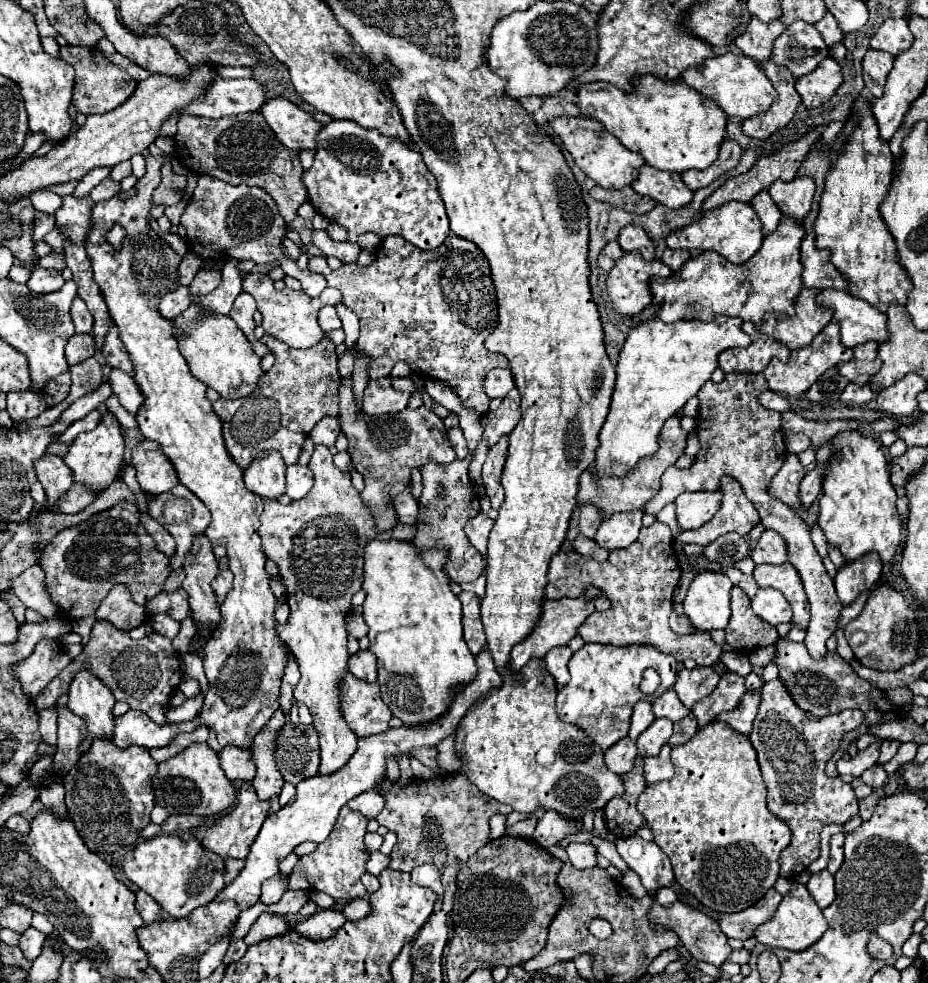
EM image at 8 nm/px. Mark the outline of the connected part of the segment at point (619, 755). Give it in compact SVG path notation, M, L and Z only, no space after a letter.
M622 738L612 748L606 750L606 766L614 774L626 774L634 766L636 754L638 754L636 752L636 742L630 740L630 738Z

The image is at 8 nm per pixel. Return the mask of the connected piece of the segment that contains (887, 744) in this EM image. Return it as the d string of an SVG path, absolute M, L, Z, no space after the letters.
M888 738L888 740L884 740L882 742L882 752L880 752L880 764L884 764L884 762L888 762L896 752L898 752L898 748L900 748L900 742L896 742L896 740L892 740L892 738Z

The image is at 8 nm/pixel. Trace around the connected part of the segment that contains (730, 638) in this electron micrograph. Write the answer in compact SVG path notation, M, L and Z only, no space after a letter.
M738 586L732 588L732 618L724 632L726 632L726 642L732 648L740 648L740 650L770 646L778 640L776 628L760 620L752 612L750 598Z

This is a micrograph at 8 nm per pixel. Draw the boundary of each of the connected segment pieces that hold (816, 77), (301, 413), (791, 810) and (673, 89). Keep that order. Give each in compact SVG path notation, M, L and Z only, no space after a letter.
M824 58L818 68L796 80L796 90L802 96L802 104L806 108L818 108L828 102L836 88L842 84L842 70L834 58Z
M264 334L262 342L270 348L276 362L260 378L256 390L250 396L238 400L216 400L212 404L214 414L222 422L222 436L230 458L246 470L250 462L262 450L278 450L286 464L296 464L302 452L302 444L310 430L324 416L338 416L338 356L330 338L322 338L316 346L306 350L288 348L278 338Z
M780 678L764 684L758 716L750 732L750 742L758 754L762 778L768 786L768 810L784 820L792 832L792 842L780 854L780 876L794 878L804 872L818 856L818 836L826 824L844 824L858 814L858 800L850 784L828 778L824 766L838 750L844 732L862 724L862 712L846 710L840 716L814 718L800 710L786 692Z
M646 74L634 80L634 92L594 82L580 86L576 96L584 116L602 122L626 148L642 154L658 170L680 174L686 170L704 170L718 158L720 144L726 138L726 112L684 82L658 82L658 78Z

